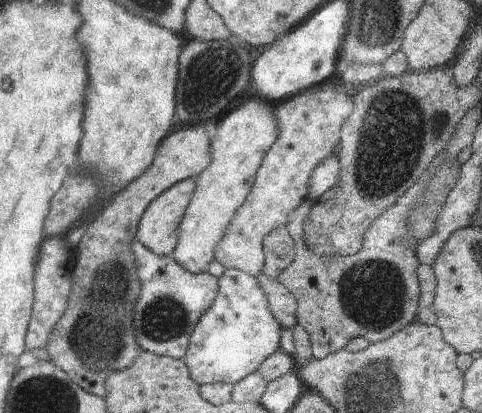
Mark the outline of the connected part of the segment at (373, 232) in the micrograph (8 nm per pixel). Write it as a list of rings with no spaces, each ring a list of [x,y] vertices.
[[[446,148],[442,150],[441,156],[433,160],[430,168],[422,173],[421,180],[409,187],[407,192],[397,199],[392,207],[389,207],[372,222],[362,238],[360,251],[353,256],[318,255],[308,247],[304,237],[304,224],[309,211],[312,209],[313,200],[305,199],[288,216],[286,226],[294,240],[295,254],[287,268],[279,274],[277,280],[287,288],[297,301],[296,322],[301,324],[309,334],[313,358],[322,359],[328,354],[345,349],[347,343],[357,337],[366,338],[370,343],[385,340],[416,320],[420,295],[417,269],[420,262],[415,251],[417,242],[408,234],[406,220],[412,208],[420,203],[420,200],[424,197],[430,174],[446,159],[445,151]]]

